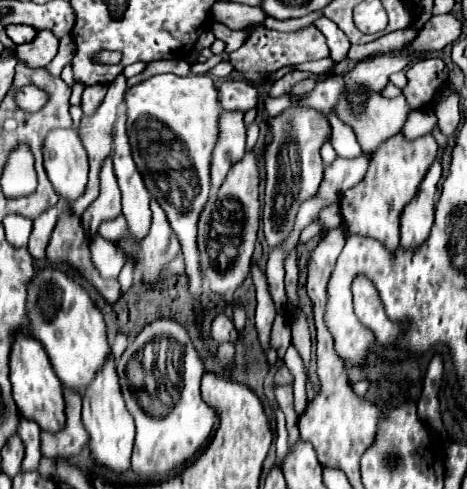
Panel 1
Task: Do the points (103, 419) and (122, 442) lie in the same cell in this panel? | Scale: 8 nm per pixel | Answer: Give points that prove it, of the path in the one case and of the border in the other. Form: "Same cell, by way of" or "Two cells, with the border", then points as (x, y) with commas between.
Same cell, by way of (126, 439)

